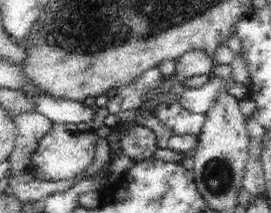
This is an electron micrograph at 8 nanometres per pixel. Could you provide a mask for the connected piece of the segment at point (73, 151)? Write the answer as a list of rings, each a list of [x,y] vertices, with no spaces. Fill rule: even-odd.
[[[55,122],[49,133],[41,138],[33,156],[29,161],[28,173],[39,180],[60,181],[71,180],[85,172],[95,158],[95,146],[99,136],[87,130],[72,133],[63,123]]]

